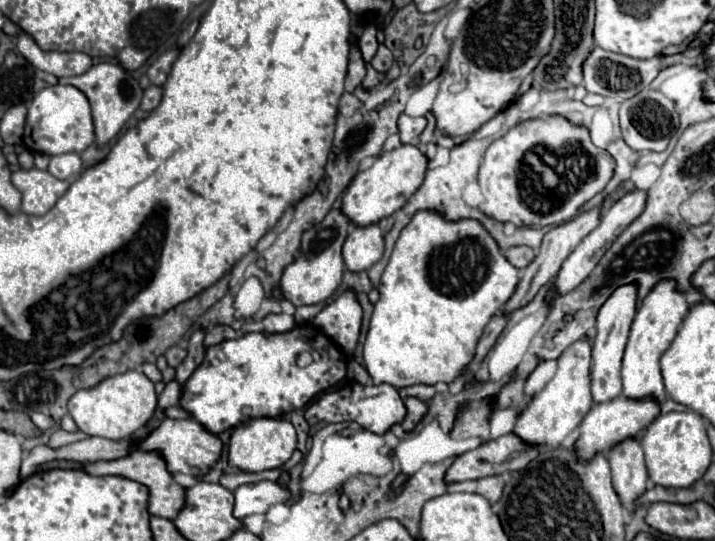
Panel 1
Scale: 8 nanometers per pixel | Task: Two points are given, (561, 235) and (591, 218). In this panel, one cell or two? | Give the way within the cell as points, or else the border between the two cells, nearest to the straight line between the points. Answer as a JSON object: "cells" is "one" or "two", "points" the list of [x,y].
{"cells":"one","points":[[576,226]]}

